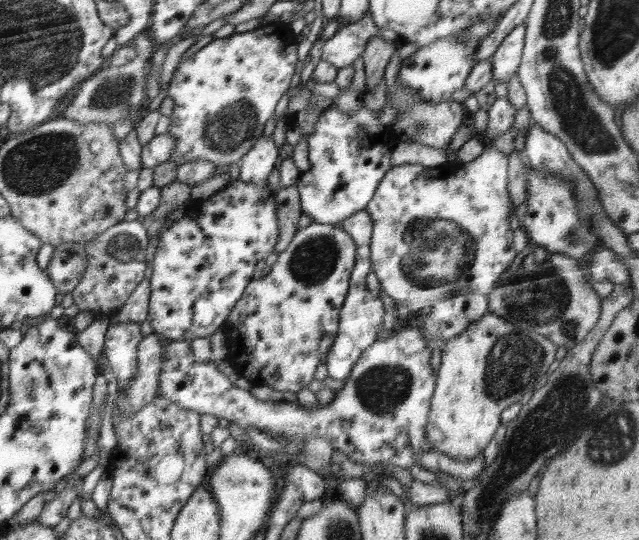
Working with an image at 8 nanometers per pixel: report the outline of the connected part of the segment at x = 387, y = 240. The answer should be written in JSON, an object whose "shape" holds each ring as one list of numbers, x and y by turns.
{"shape":[[490,146,470,163,447,161,436,167,420,164,392,166,374,199,365,208,373,221,371,268,388,297,408,303,412,309,420,311,462,292,487,296,494,291,503,273,517,257,516,251,512,249,510,229,514,202,510,196,509,168,508,156]]}

